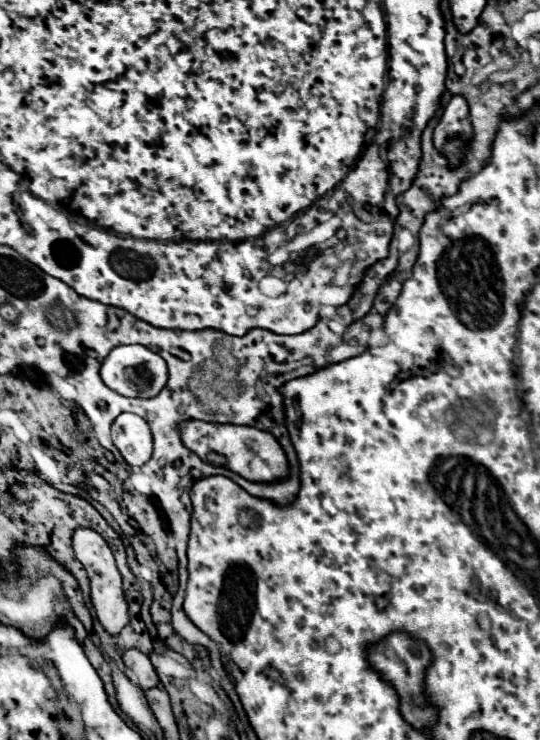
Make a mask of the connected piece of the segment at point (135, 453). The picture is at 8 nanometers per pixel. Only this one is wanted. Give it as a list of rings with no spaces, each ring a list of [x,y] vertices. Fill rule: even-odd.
[[[119,414],[111,426],[113,444],[133,468],[143,466],[153,452],[149,424],[137,414]]]

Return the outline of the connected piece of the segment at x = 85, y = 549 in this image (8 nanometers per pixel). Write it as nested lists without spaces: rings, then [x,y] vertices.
[[[87,528],[75,530],[75,534],[73,534],[73,548],[75,548],[77,560],[83,564],[85,572],[89,576],[89,582],[91,582],[91,602],[93,602],[93,608],[97,612],[99,622],[103,624],[103,628],[111,636],[117,636],[123,630],[123,626],[129,622],[129,614],[127,614],[125,594],[123,594],[123,588],[121,588],[121,574],[119,574],[119,570],[115,566],[113,552],[111,552],[107,542],[97,532],[87,530]]]

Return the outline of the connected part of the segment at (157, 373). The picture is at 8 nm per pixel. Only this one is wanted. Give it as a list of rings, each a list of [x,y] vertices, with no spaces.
[[[117,346],[109,352],[109,356],[101,364],[101,378],[103,382],[121,396],[135,396],[135,398],[153,398],[157,396],[163,386],[167,384],[167,364],[165,360],[151,352],[145,346]]]

